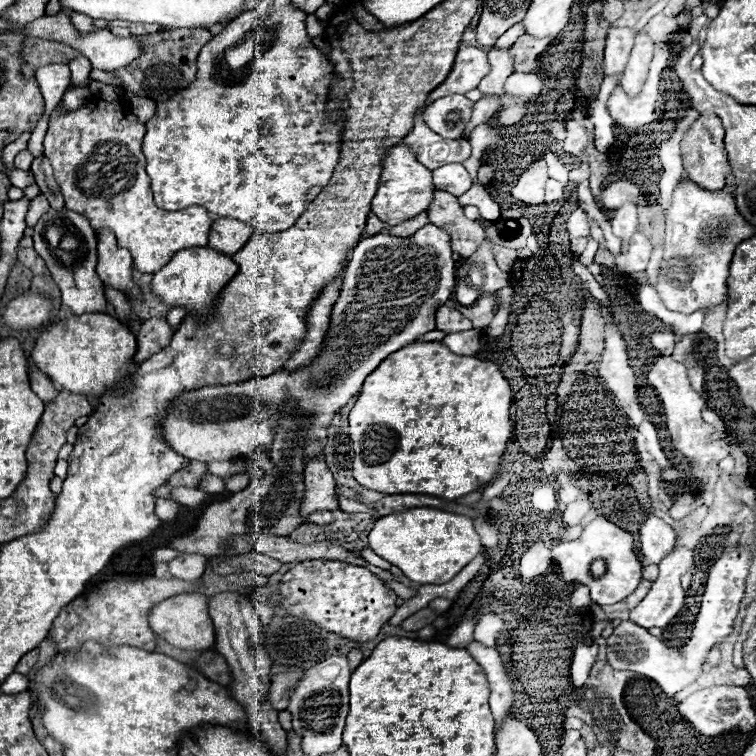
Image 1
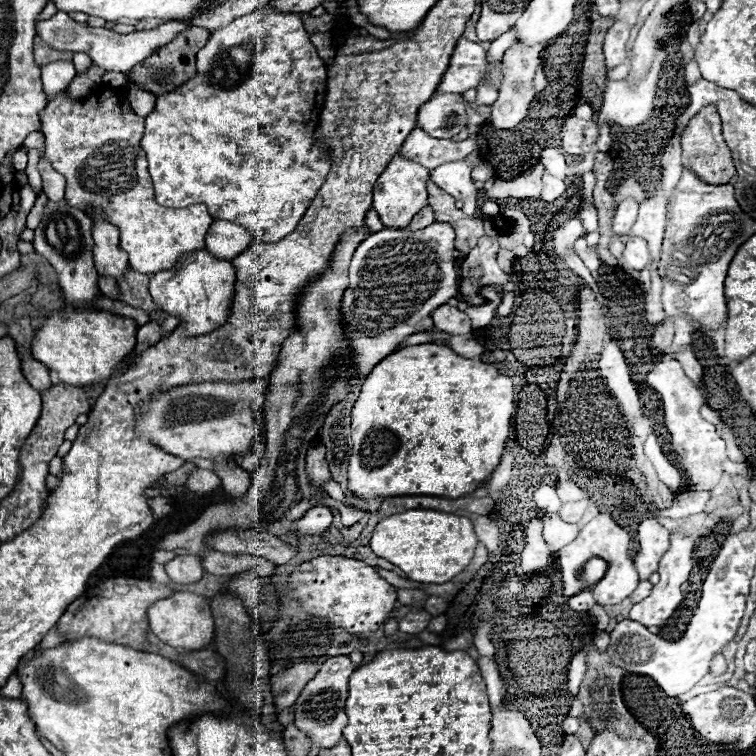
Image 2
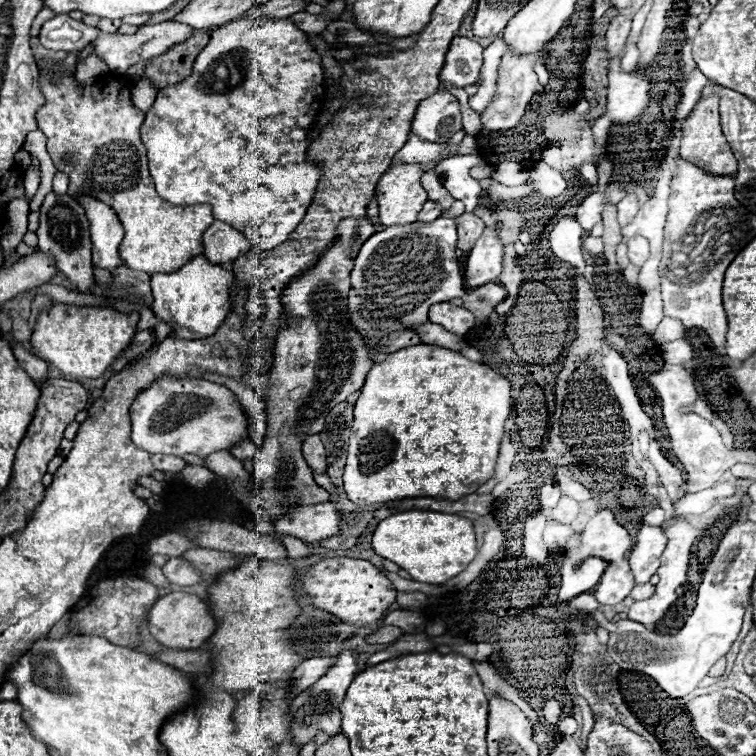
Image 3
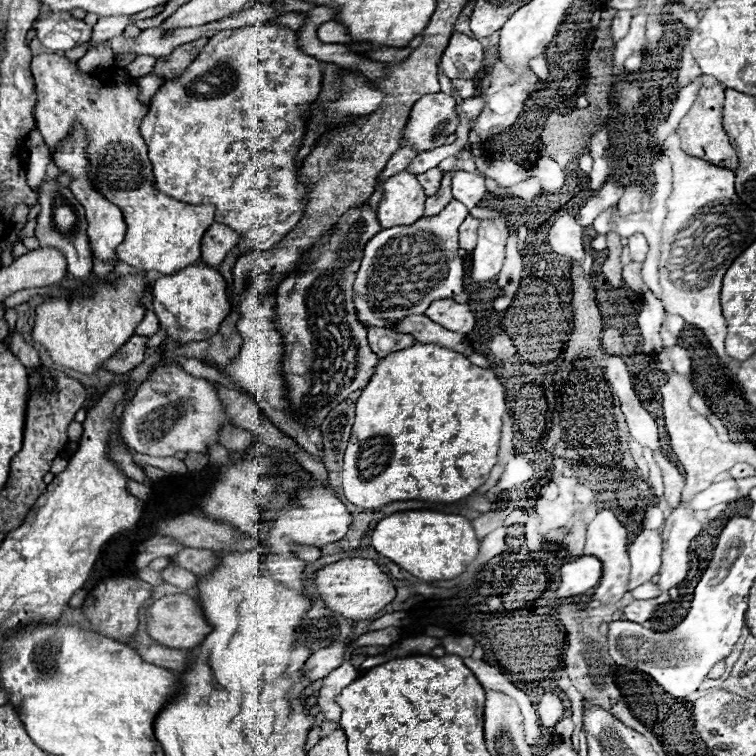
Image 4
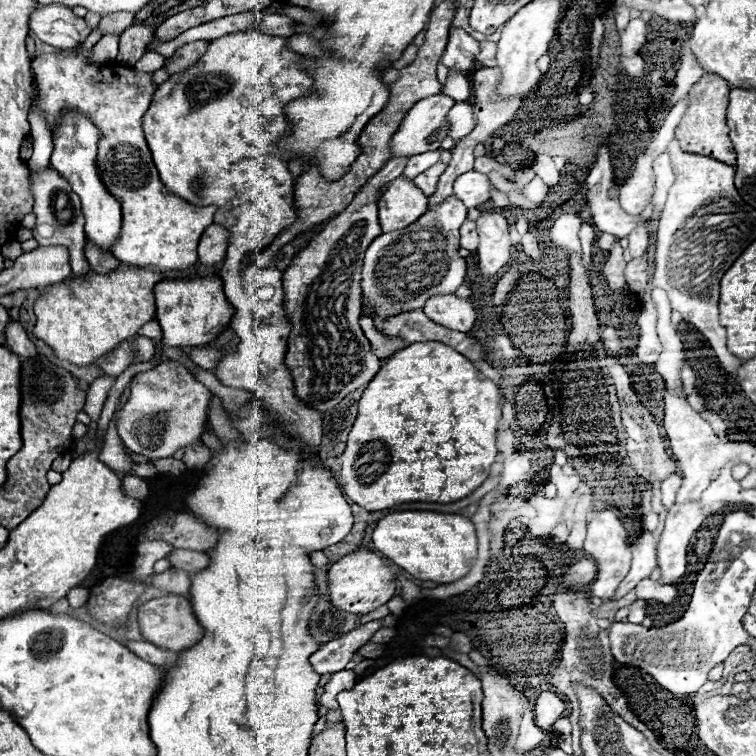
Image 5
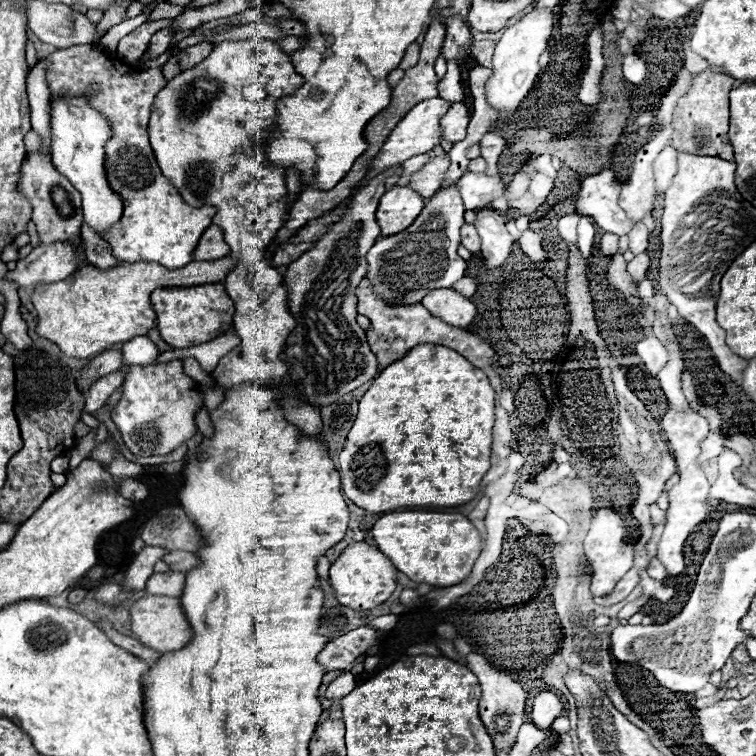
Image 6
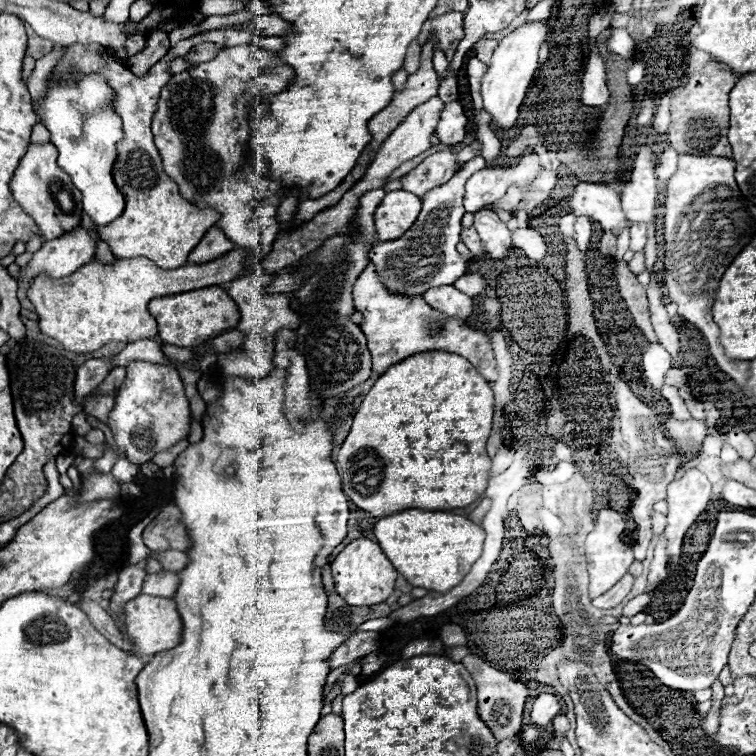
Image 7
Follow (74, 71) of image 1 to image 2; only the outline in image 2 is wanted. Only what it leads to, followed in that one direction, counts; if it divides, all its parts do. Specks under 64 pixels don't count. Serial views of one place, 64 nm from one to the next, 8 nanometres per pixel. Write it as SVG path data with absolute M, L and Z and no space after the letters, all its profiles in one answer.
M83 52L74 53L73 63L77 70L76 71L77 74L86 72L86 70L88 70L88 68L90 67L90 64L92 64L91 62L92 62L91 58L86 53Z

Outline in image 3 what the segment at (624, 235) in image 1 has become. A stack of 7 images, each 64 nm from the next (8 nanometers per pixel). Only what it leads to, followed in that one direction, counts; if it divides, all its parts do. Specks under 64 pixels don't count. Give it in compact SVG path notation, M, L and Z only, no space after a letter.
M626 194L618 204L616 204L616 208L618 208L618 222L624 226L624 224L628 224L634 216L636 216L636 212L638 212L638 198L636 198L636 194Z

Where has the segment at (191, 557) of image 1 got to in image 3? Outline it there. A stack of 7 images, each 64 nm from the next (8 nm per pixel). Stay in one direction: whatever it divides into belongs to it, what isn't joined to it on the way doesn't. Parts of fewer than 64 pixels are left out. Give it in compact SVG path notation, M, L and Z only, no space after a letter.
M170 558L162 570L164 570L164 576L172 584L192 586L192 584L200 582L200 574L188 562L184 562L182 558Z

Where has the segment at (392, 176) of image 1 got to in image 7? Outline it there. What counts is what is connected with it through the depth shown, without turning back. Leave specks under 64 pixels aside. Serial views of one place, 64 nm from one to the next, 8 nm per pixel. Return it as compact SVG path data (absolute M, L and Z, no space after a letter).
M406 190L388 192L374 212L376 238L380 242L400 238L416 222L420 206L422 206L420 198L412 192Z

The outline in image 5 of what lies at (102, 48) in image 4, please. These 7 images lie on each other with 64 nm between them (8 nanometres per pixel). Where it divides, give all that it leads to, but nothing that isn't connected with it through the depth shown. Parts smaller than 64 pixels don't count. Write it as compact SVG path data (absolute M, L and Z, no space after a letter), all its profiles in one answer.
M106 34L100 38L100 42L92 48L92 62L114 62L118 54L118 38L120 34Z

